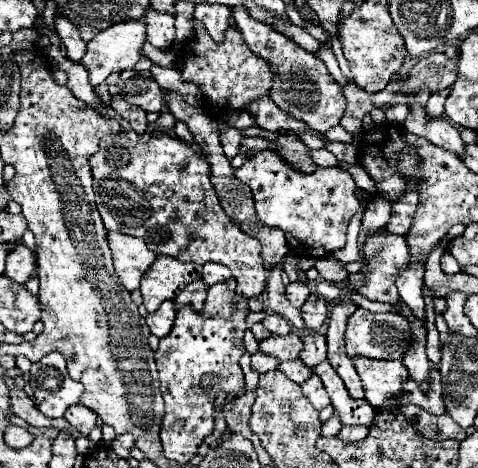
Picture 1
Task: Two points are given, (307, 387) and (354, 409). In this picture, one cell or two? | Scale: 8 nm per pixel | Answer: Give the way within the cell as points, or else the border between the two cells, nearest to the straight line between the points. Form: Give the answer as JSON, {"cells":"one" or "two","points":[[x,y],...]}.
{"cells":"two","points":[[313,375],[320,377],[321,383],[324,384],[325,391],[328,393],[328,396],[330,397],[331,405]]}

